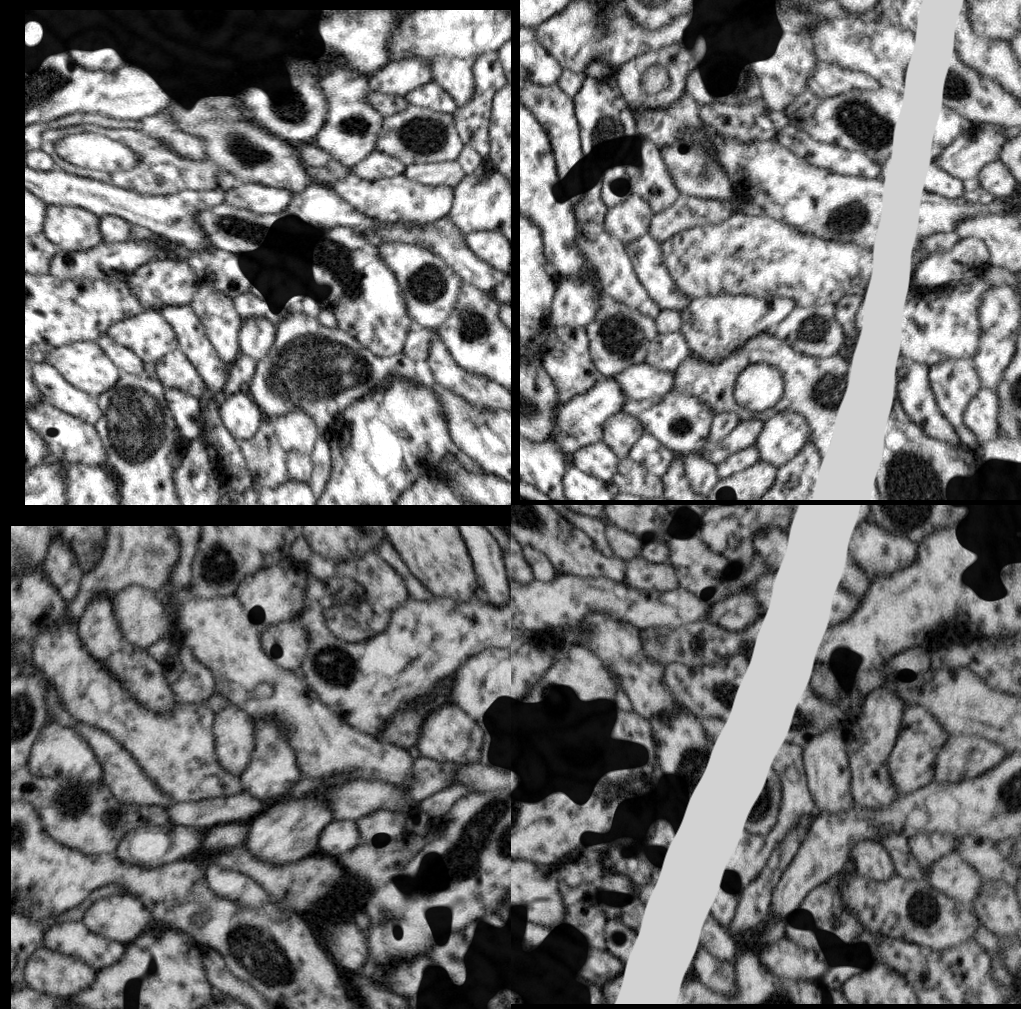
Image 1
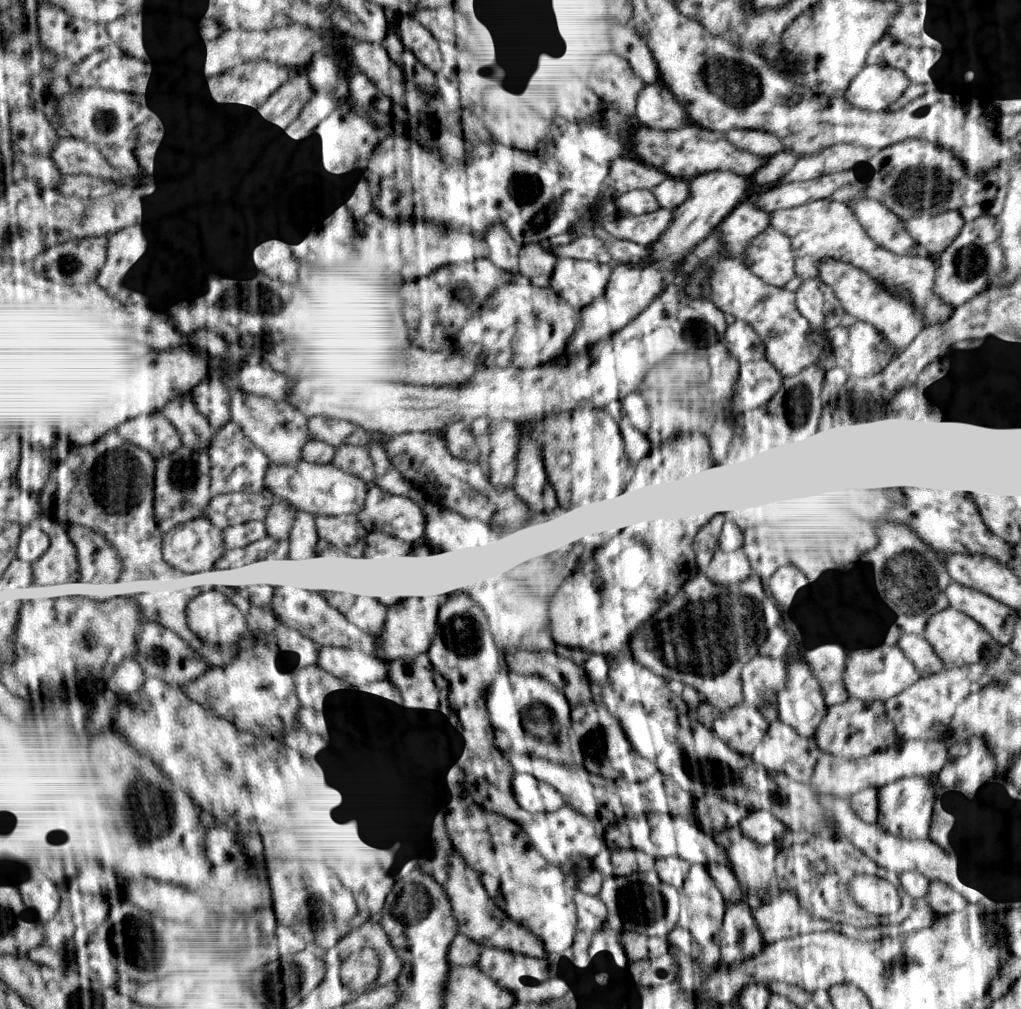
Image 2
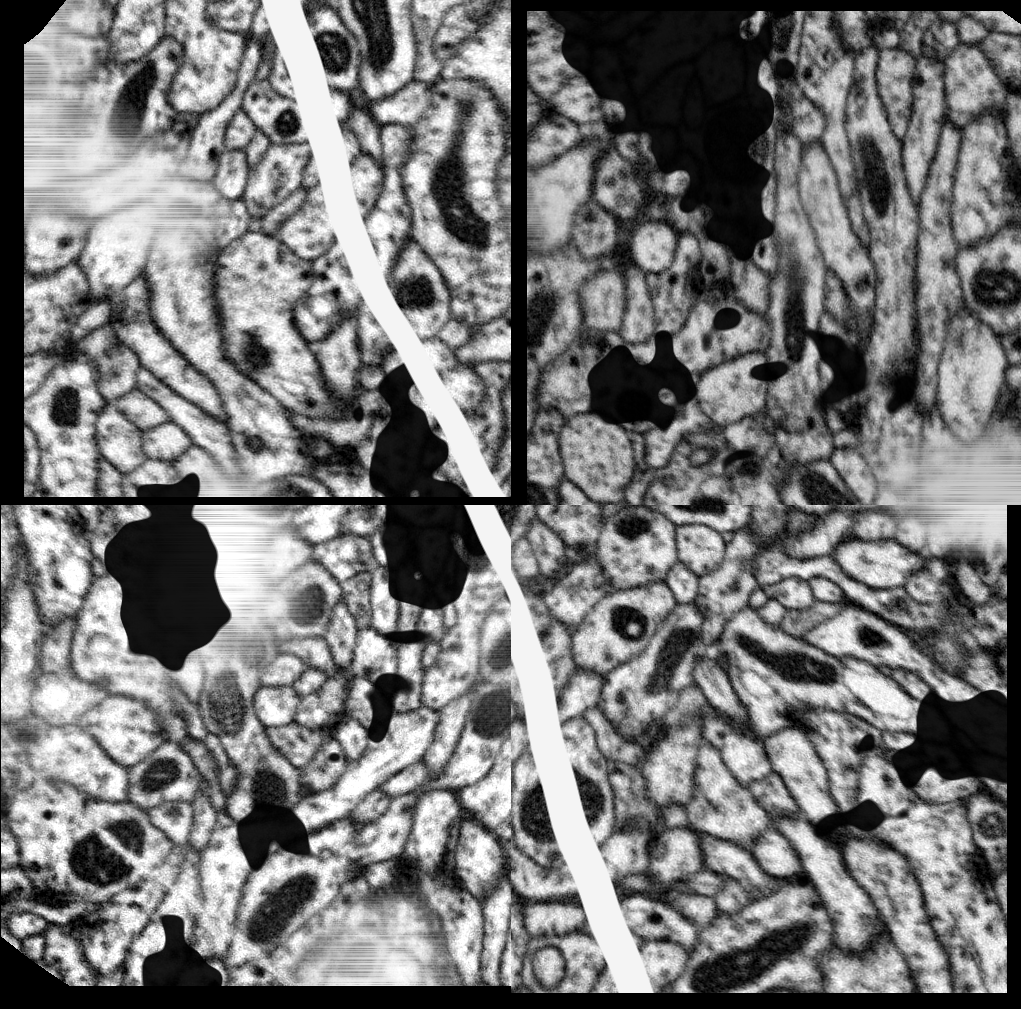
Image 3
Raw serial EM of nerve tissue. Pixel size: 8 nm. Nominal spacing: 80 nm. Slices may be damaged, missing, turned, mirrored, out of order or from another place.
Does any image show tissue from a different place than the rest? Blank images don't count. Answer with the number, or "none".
none

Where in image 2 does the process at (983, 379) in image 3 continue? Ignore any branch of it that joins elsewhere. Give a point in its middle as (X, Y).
(936, 231)

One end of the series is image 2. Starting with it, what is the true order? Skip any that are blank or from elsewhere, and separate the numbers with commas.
2, 1, 3

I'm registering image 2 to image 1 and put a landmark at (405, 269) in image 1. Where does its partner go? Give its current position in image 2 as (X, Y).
(619, 757)

